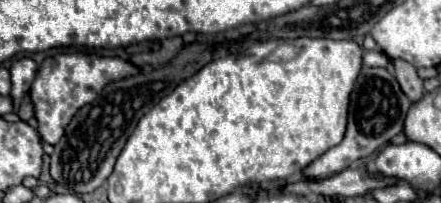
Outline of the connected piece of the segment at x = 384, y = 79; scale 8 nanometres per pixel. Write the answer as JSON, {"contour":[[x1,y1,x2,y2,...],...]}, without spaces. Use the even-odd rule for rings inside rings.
{"contour":[[364,66,350,96,350,114,344,140,320,158,316,158,302,174,308,178,326,178,338,170,344,170,354,160,370,156,404,130,404,118,410,106,412,102,406,98,406,94,402,94,396,78,388,74,388,70]]}

